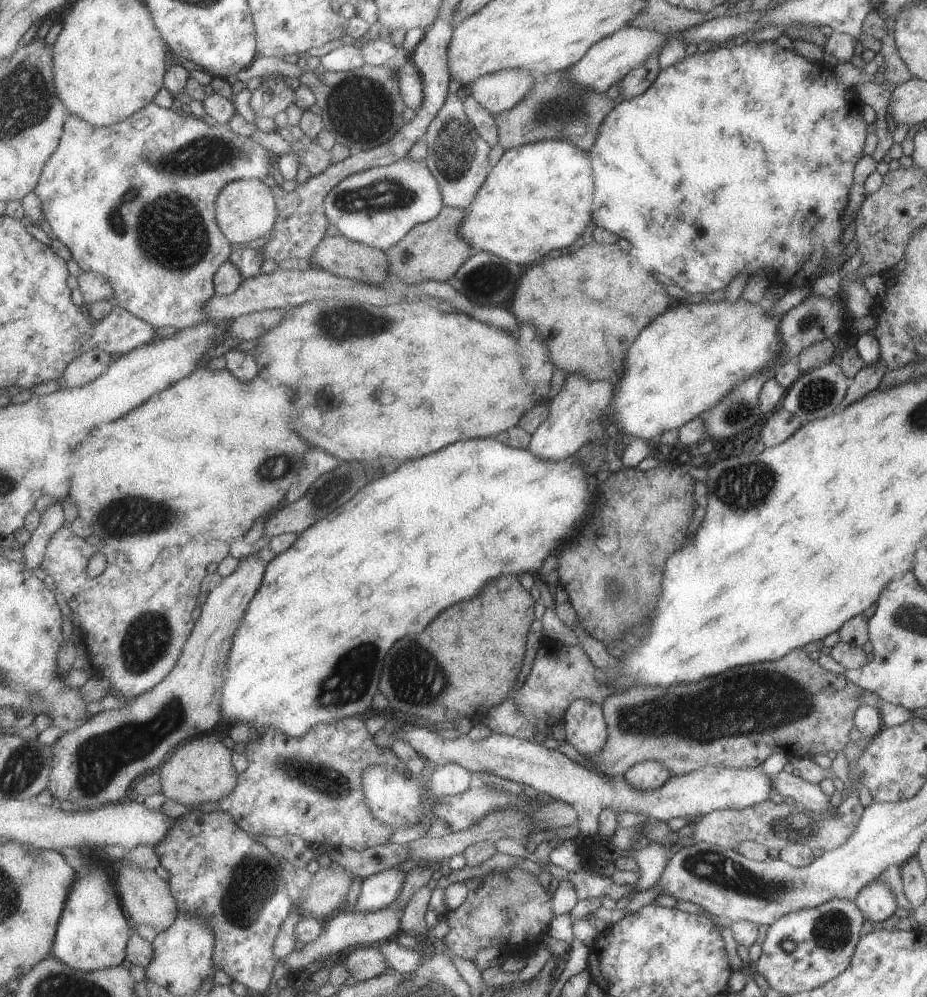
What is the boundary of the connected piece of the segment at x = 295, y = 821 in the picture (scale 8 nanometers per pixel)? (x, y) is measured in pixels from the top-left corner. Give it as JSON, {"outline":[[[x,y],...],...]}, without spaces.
{"outline":[[[351,717],[330,725],[320,724],[298,739],[275,729],[260,729],[260,733],[263,738],[250,743],[246,750],[249,769],[241,773],[240,785],[220,802],[222,810],[228,812],[244,831],[261,839],[299,835],[321,852],[345,847],[366,851],[391,843],[396,831],[375,818],[363,790],[363,772],[373,765],[390,766],[409,775],[412,772],[392,748],[380,748],[376,744],[364,720]]]}

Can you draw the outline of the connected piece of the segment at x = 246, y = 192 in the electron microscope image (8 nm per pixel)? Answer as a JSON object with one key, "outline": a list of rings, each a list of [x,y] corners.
{"outline":[[[261,179],[232,182],[219,198],[219,223],[233,244],[250,244],[275,230],[280,218],[279,198]]]}

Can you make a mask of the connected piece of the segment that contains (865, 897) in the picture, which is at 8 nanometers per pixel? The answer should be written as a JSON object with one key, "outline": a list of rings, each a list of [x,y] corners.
{"outline":[[[878,880],[862,888],[853,902],[862,912],[865,920],[876,923],[889,919],[898,907],[892,890]]]}

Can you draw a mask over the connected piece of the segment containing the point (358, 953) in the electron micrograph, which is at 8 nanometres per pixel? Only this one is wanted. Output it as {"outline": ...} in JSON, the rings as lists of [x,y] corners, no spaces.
{"outline":[[[380,946],[360,947],[345,961],[346,967],[360,981],[370,981],[383,976],[393,967]]]}

